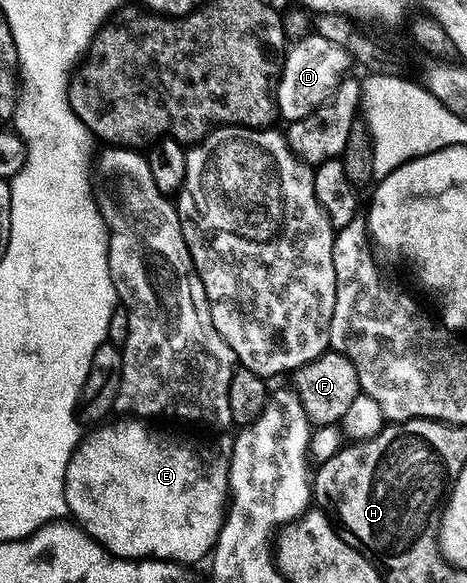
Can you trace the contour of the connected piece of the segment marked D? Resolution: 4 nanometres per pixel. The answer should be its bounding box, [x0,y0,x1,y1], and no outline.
[275,33,352,123]

